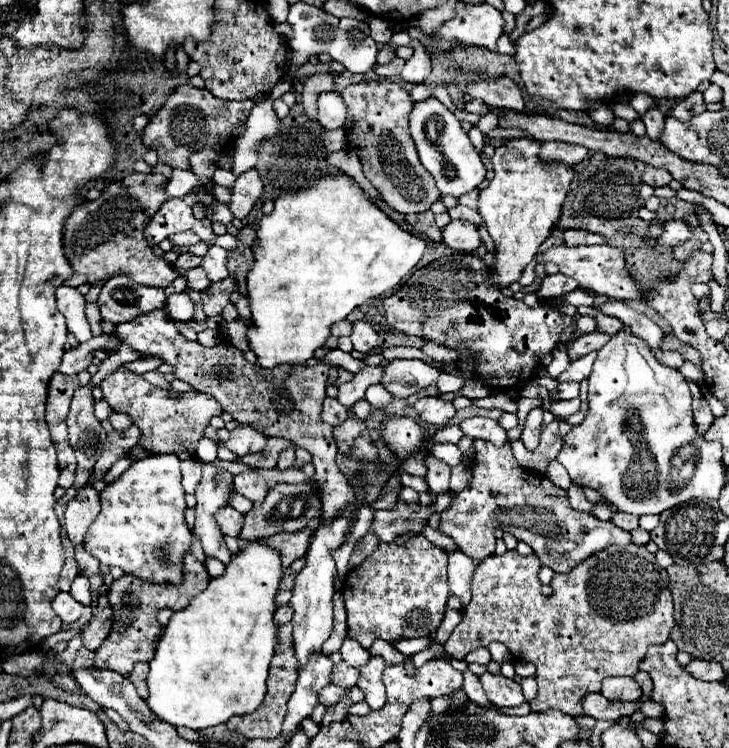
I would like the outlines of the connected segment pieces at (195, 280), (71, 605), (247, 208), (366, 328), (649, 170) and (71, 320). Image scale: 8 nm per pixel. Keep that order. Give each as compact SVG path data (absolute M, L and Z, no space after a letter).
M196 267L196 269L186 271L182 277L186 279L186 285L190 289L194 289L194 291L204 291L210 285L210 281L208 281L208 277L206 277L206 273L204 273L202 267Z
M60 591L60 593L54 597L54 601L52 601L52 609L56 611L56 615L58 615L64 623L70 625L70 623L74 623L74 621L80 619L84 605L78 603L70 593Z
M256 169L244 171L232 189L232 203L230 211L234 213L236 219L246 219L246 215L252 211L252 207L260 201L264 193L264 185L260 179L260 173Z
M354 321L354 323L352 323L350 339L352 339L354 349L360 351L360 353L370 353L370 351L374 351L374 349L378 347L378 343L380 343L378 333L376 333L366 321Z
M648 165L648 167L646 167L646 171L644 171L642 179L644 179L648 185L652 185L652 187L668 185L668 183L672 181L672 177L670 177L670 173L668 173L666 169L658 169L658 167L652 167L652 165Z
M62 285L56 293L56 299L58 299L58 309L60 313L66 317L66 323L68 323L68 331L80 341L90 341L92 339L92 333L90 333L90 323L86 319L86 313L84 313L84 297L78 293L78 289L74 287L66 287Z

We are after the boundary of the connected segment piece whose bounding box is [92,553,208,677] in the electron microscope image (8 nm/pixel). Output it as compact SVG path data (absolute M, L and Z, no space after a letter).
M192 553L186 555L184 569L186 581L178 589L172 589L172 585L146 585L146 581L138 581L136 577L122 577L120 581L112 583L108 601L114 609L114 631L110 631L110 637L102 643L102 649L94 653L92 667L110 669L128 677L138 661L150 661L154 657L154 643L162 633L162 627L156 621L156 611L162 607L186 607L194 595L198 595L208 585L208 573Z

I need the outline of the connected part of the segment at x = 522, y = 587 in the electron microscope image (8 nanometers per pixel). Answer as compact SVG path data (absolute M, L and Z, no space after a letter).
M610 545L574 567L570 573L556 573L550 583L554 587L554 595L546 597L542 595L542 583L538 579L540 567L542 565L536 553L524 557L518 551L490 555L480 561L472 579L472 601L444 649L454 659L464 659L476 647L488 647L494 641L506 645L516 659L530 661L538 671L538 697L530 703L532 711L540 713L558 709L576 717L582 715L582 697L588 693L598 693L604 677L636 675L638 661L642 661L646 647L650 643L664 643L670 637L676 619L668 573L656 565L656 557L646 549L646 545Z

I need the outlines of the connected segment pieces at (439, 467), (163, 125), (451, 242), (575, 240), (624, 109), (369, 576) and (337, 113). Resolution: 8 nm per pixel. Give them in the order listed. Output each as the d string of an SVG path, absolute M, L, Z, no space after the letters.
M426 457L426 483L434 493L442 493L442 491L450 491L448 481L450 481L450 465L446 465L444 461L436 459L436 457Z
M192 85L176 87L164 107L150 119L142 133L142 141L146 147L158 151L158 159L172 165L174 169L192 169L190 157L202 149L220 151L228 143L234 143L236 127L246 121L250 109L254 107L252 99L244 101L228 101L214 97L208 89L198 89Z
M450 221L442 229L442 237L442 243L454 253L468 253L480 245L478 229L470 221Z
M570 229L570 231L564 231L564 243L568 247L576 247L576 245L596 245L596 243L604 243L606 239L602 235L596 235L596 233L590 233L590 231L584 231L584 229Z
M618 103L618 105L614 105L614 115L616 117L622 117L622 119L626 119L626 121L634 121L634 119L638 119L638 113L630 107L630 103Z
M418 535L404 545L386 543L352 569L344 581L344 601L348 615L348 637L360 641L370 649L374 639L400 641L428 637L436 633L446 613L446 599L450 595L446 579L448 553Z
M320 93L318 97L318 123L326 129L344 127L346 107L338 93Z

